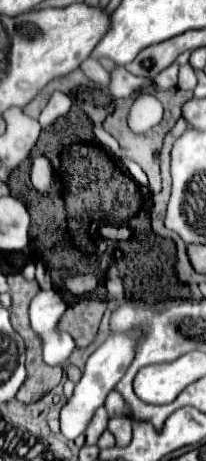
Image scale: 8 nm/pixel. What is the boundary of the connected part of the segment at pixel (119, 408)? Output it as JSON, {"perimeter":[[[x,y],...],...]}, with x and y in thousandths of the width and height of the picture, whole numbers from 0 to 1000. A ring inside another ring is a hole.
{"perimeter":[[[539,850],[539,859],[519,859],[510,889],[539,902],[597,902],[597,868],[578,868],[578,859],[558,859],[558,850]]]}

